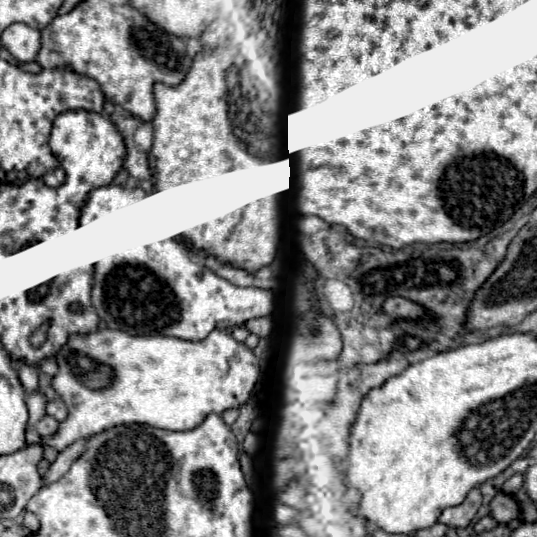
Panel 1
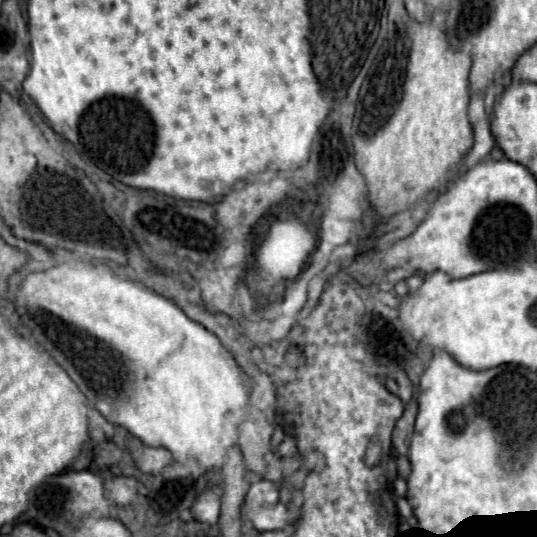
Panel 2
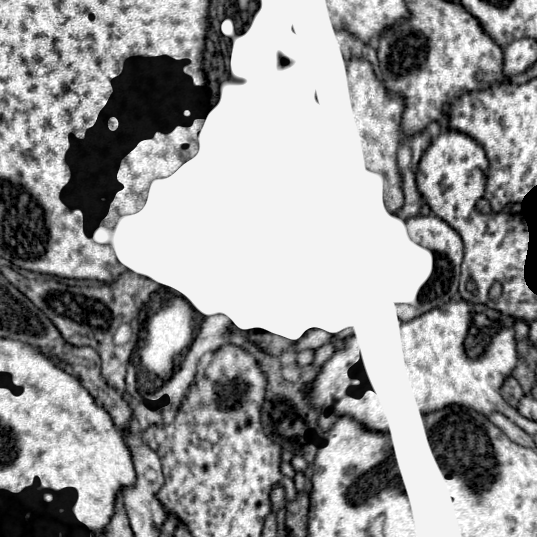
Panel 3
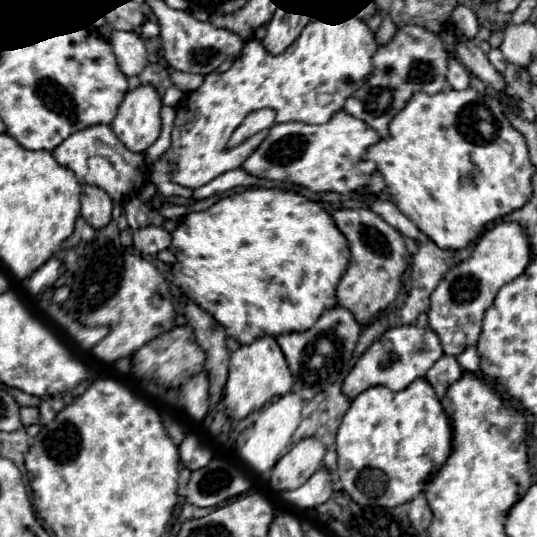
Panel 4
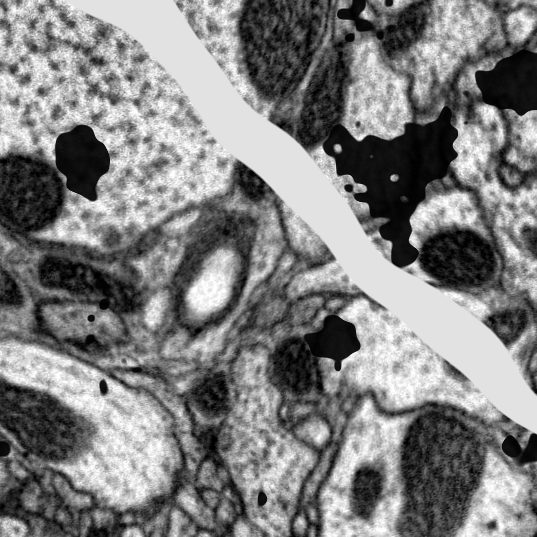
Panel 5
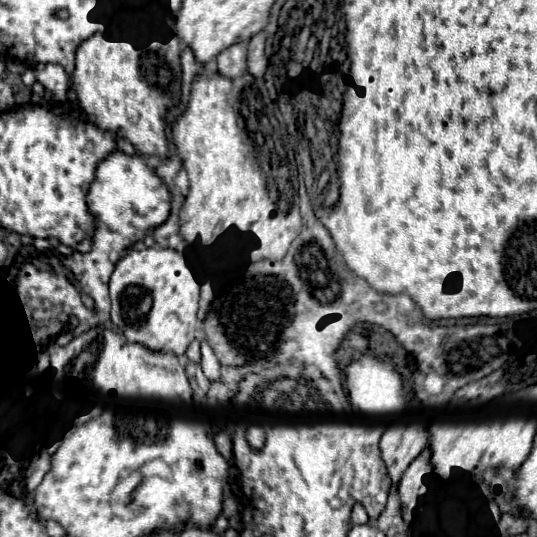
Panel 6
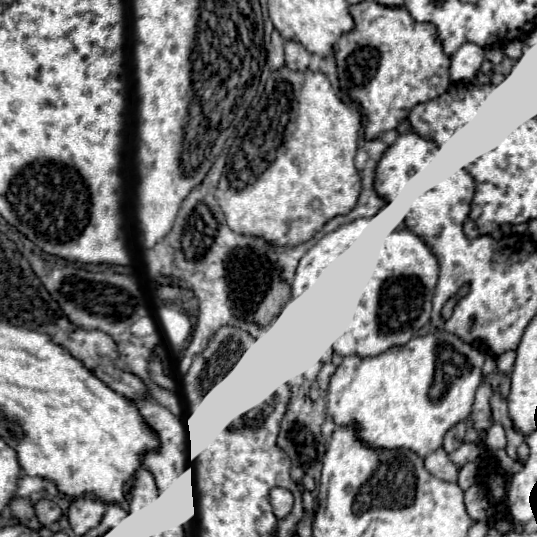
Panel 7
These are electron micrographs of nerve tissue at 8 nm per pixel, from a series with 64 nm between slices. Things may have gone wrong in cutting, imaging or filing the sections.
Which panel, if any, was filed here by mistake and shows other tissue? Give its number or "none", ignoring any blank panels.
4

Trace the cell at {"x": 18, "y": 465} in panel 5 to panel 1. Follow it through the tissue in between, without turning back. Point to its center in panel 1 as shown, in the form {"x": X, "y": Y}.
{"x": 512, "y": 486}

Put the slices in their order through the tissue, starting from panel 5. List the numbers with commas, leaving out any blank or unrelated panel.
5, 1, 2, 3, 7, 6

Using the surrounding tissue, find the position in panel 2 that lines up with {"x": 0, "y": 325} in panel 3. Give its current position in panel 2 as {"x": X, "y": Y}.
{"x": 92, "y": 244}

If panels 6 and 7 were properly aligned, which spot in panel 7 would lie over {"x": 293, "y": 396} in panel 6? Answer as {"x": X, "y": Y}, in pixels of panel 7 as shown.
{"x": 227, "y": 349}

